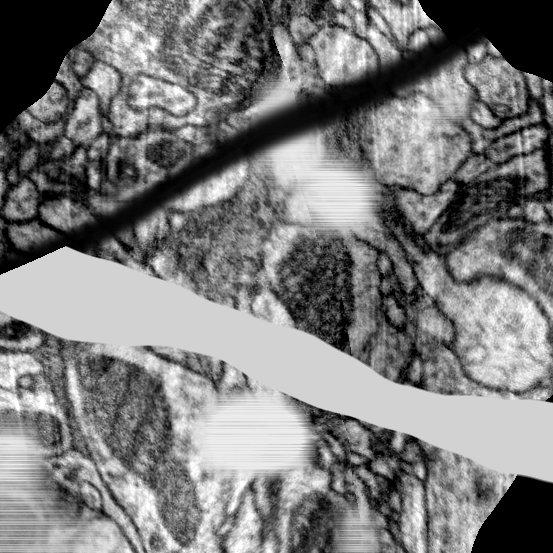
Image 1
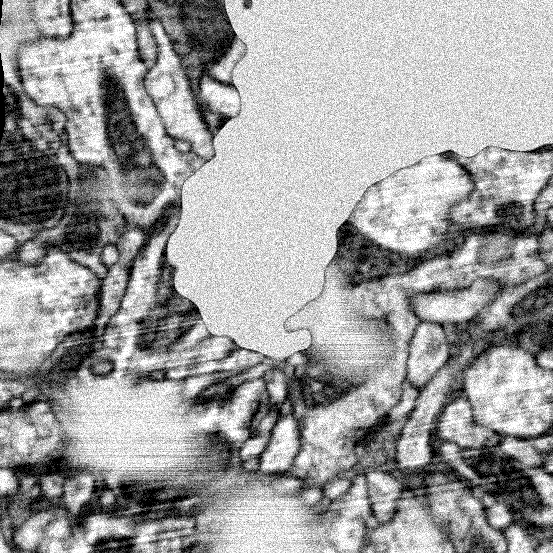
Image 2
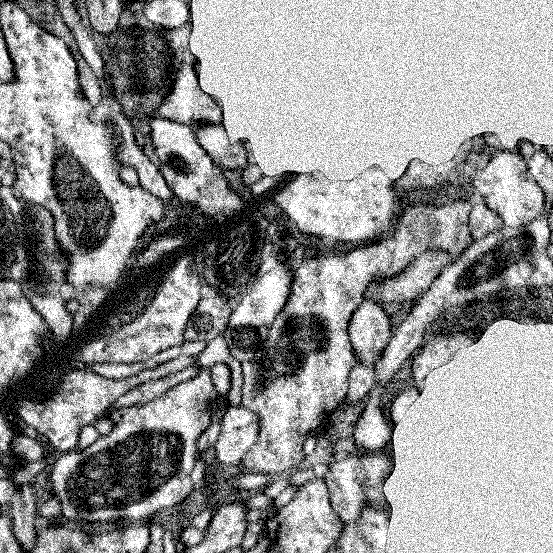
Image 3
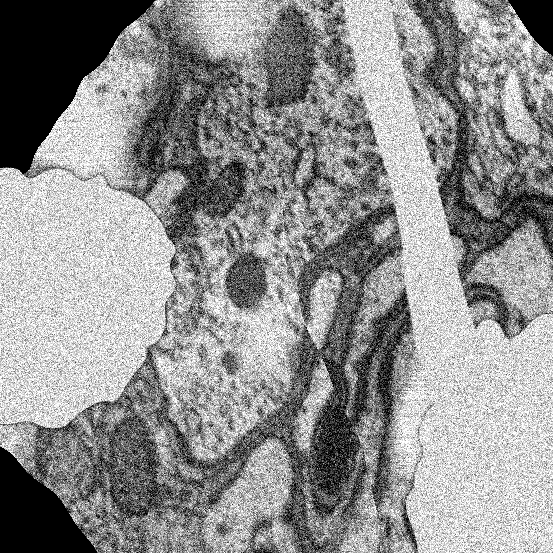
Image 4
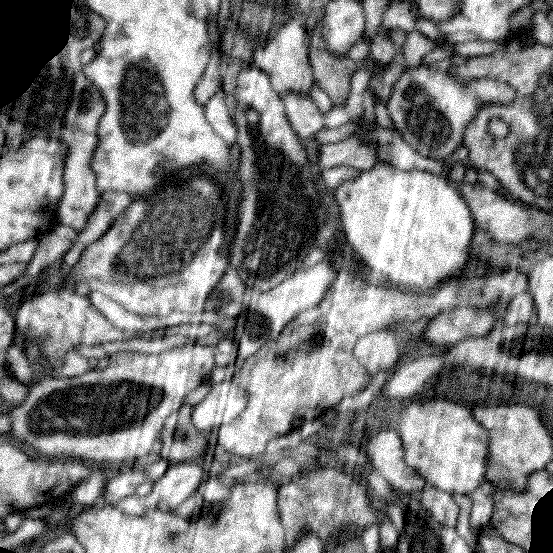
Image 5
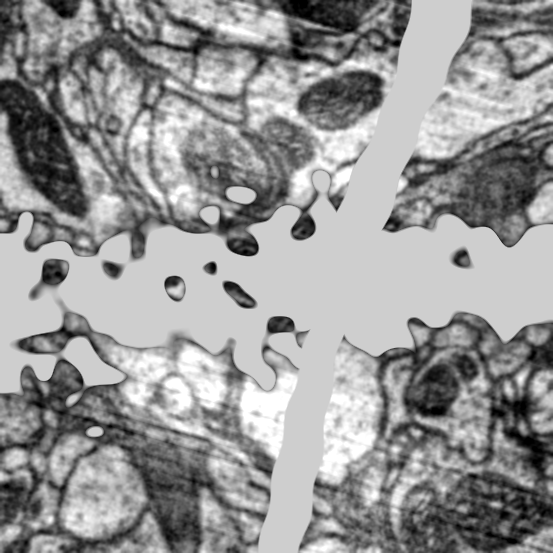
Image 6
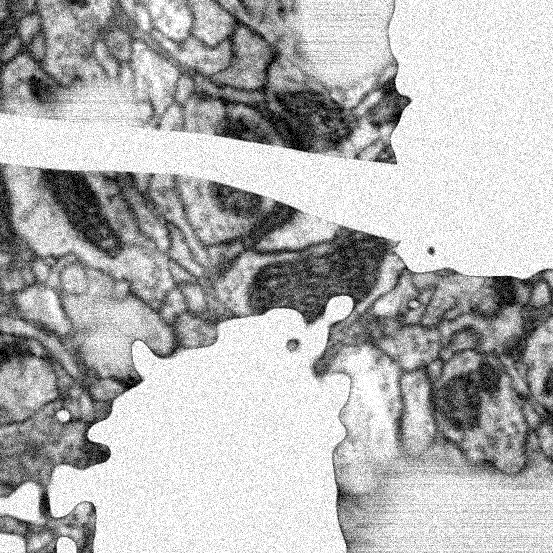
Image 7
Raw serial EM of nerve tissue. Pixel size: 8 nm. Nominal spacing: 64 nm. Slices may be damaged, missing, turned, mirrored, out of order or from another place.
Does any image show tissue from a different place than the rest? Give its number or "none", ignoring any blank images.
4

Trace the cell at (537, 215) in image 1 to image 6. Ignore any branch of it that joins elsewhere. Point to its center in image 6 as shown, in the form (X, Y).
(13, 457)

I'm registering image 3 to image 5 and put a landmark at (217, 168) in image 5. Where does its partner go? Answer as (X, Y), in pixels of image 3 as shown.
(173, 239)

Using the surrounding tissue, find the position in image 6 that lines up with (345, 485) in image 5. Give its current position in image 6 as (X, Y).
(35, 405)

